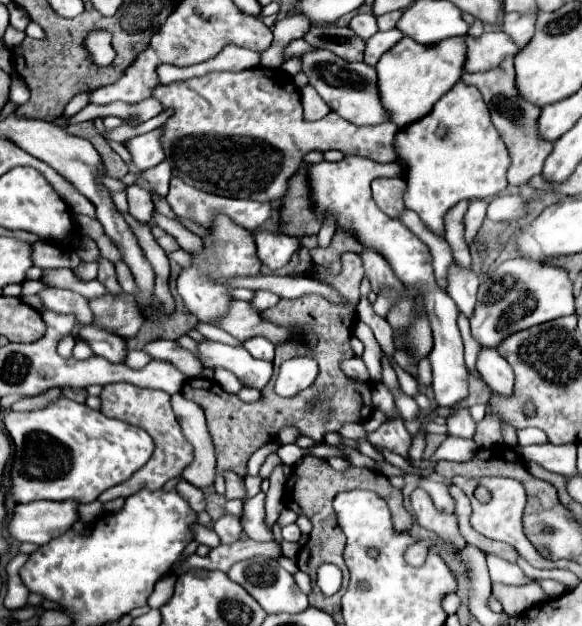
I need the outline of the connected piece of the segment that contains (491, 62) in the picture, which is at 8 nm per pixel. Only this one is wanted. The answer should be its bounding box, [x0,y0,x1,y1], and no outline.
[463,32,519,72]

